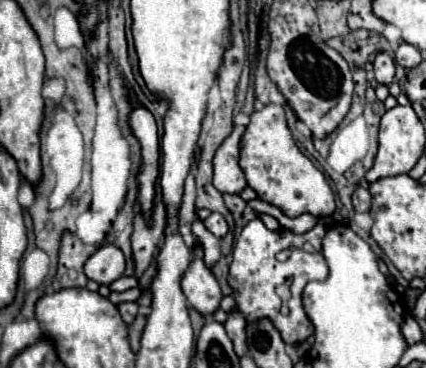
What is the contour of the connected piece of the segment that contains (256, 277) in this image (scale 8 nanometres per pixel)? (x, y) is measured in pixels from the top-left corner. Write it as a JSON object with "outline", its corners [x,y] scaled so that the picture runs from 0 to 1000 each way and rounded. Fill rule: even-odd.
{"outline":[[[601,590],[568,622],[563,644],[549,660],[545,715],[540,715],[540,736],[535,736],[535,774],[549,791],[559,840],[573,851],[573,861],[582,872],[606,872],[606,867],[629,861],[657,899],[671,938],[695,932],[695,921],[723,921],[737,905],[737,889],[709,834],[709,785],[723,764],[737,764],[737,758],[761,764],[770,753],[770,726],[765,726],[765,709],[751,682],[756,682],[761,633],[775,622],[775,606],[779,606],[775,590],[751,590],[737,622],[728,622],[709,639],[695,639],[671,622],[634,628]],[[718,655],[732,660],[737,688],[718,688],[709,677],[709,666]],[[667,677],[681,682],[681,698],[676,698],[676,709],[653,709],[648,688],[657,688]],[[657,774],[676,774],[681,807],[671,818],[662,818],[662,807],[648,796],[648,785]]]}

